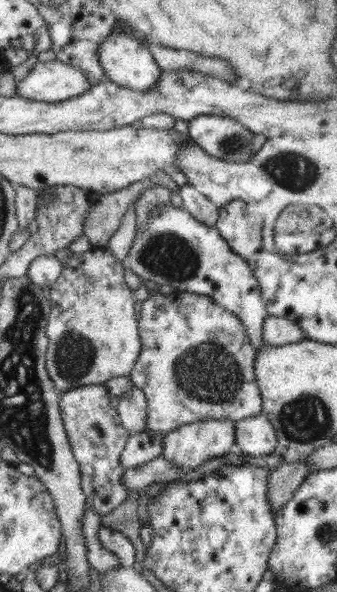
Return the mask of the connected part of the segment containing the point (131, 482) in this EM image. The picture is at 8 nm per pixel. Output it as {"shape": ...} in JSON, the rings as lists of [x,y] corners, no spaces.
{"shape":[[[161,455],[147,461],[137,468],[125,468],[123,471],[123,484],[132,491],[143,491],[144,487],[157,482],[169,482],[179,479],[187,473],[181,467],[175,467]]]}

